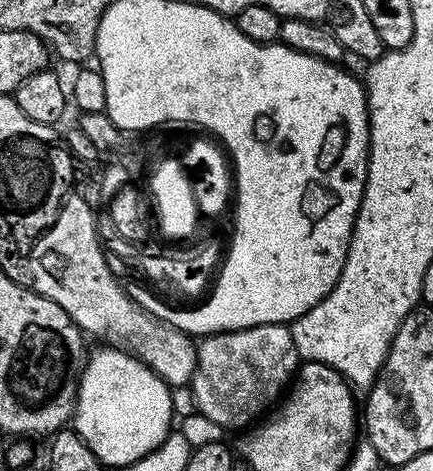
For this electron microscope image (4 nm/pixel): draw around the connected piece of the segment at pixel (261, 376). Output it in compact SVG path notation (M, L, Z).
M257 325L234 329L230 333L211 333L203 336L197 347L198 371L192 382L197 412L203 413L212 424L223 425L226 429L245 430L251 423L257 422L279 400L280 394L291 384L300 368L296 343L286 325Z

